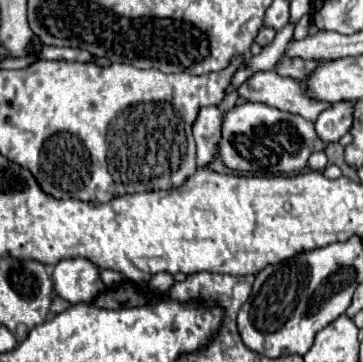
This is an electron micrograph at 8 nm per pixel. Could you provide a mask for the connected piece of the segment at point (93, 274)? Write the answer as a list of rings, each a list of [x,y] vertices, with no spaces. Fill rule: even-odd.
[[[86,258],[60,260],[52,272],[54,292],[70,304],[92,302],[92,298],[104,290],[98,272],[100,270]]]

